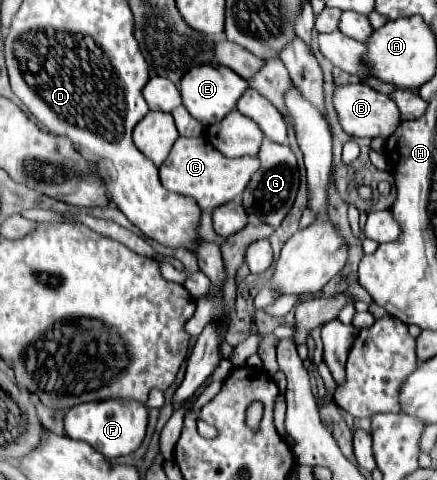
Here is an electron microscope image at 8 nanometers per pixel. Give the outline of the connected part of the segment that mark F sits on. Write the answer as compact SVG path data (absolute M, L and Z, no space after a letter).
M107 398L103 402L85 402L83 406L75 406L65 416L65 432L73 440L87 442L105 458L127 456L135 452L147 432L147 416L149 410L145 404L123 398Z

